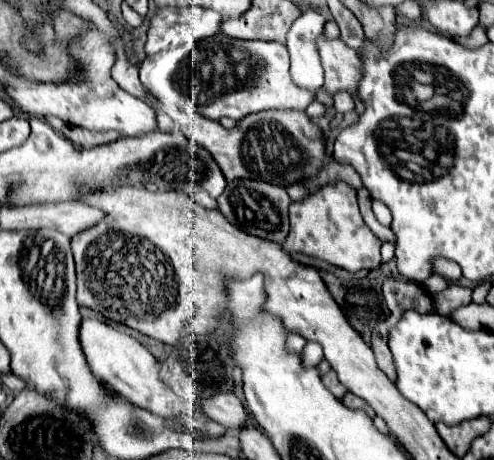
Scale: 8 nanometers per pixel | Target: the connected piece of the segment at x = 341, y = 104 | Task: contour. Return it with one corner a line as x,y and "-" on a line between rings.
335,93
335,109
339,113
347,113
347,111
353,111
355,109
355,103
353,103
353,97
349,93

